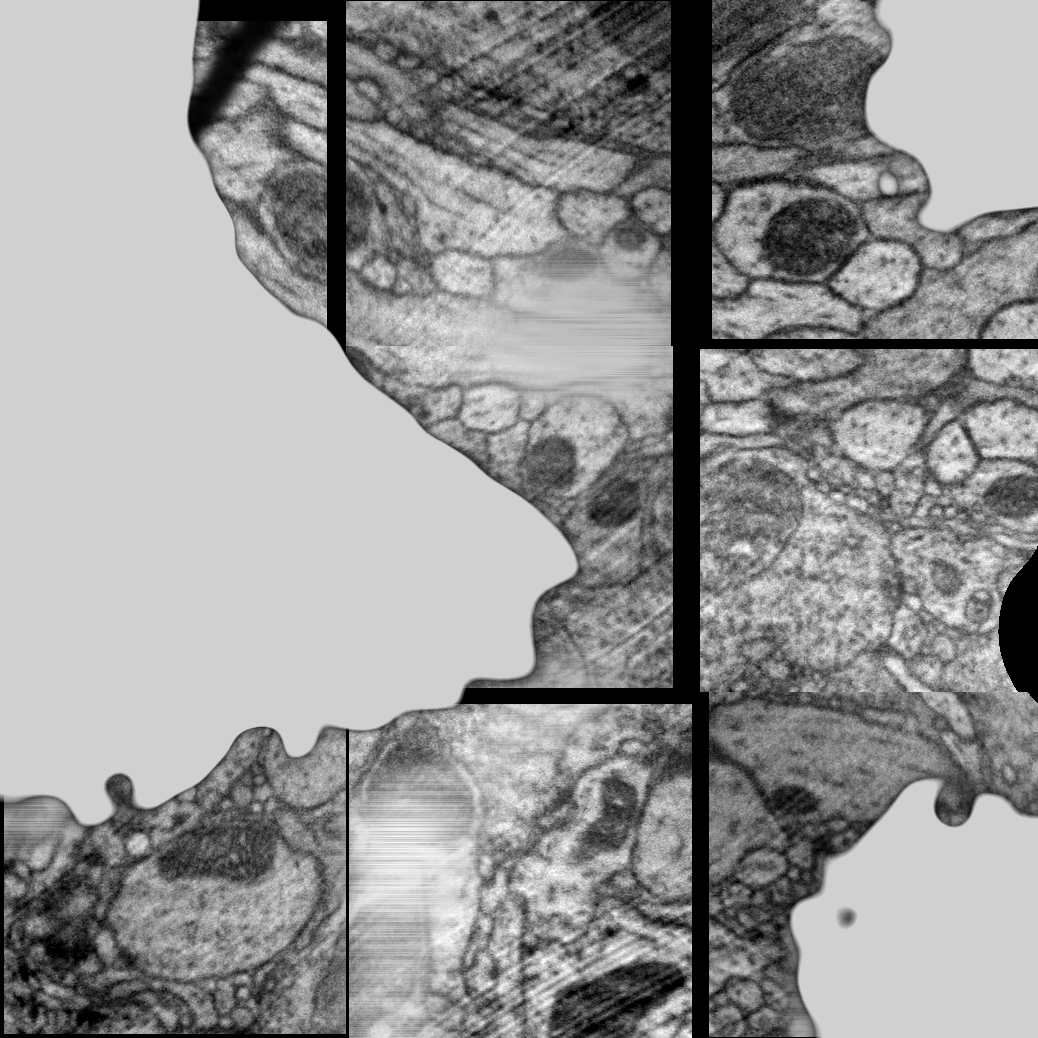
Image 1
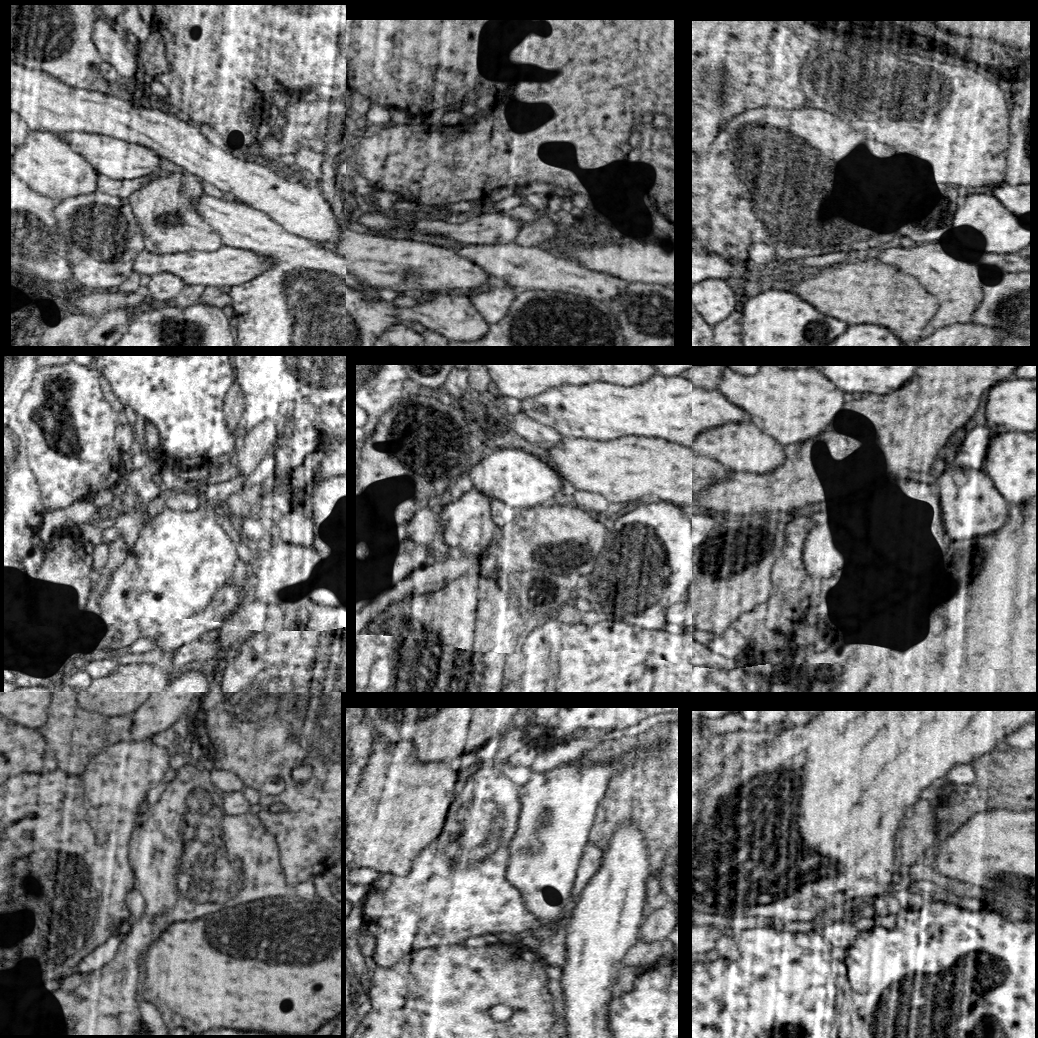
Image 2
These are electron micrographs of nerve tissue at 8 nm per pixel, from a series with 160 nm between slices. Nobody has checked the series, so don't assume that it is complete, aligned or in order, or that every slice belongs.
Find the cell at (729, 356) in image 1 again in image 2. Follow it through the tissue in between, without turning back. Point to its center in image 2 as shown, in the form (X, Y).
(741, 448)

